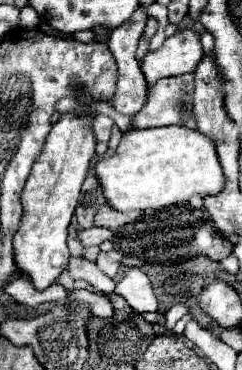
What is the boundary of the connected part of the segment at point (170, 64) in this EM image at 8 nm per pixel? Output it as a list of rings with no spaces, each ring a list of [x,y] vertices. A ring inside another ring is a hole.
[[[191,30],[177,32],[169,36],[161,48],[147,52],[141,60],[141,70],[149,84],[155,84],[163,78],[181,76],[193,72],[203,58],[199,36]]]

